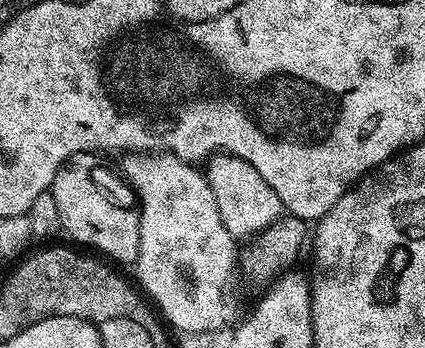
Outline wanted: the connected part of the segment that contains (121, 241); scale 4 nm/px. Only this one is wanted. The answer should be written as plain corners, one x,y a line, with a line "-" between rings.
77,152
63,162
56,178
50,183
48,190
52,198
56,198
62,232
70,235
75,245
95,248
90,250
103,252
98,253
103,257
111,256
106,257
111,261
119,260
122,264
133,265
137,261
140,246
139,213
135,209
134,212
130,208
122,209
116,201
110,200
109,194
94,181
94,160
96,156
93,152

